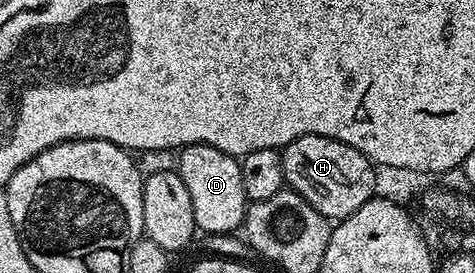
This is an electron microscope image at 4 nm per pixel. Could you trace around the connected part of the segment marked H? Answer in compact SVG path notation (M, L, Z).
M302 135L282 150L284 180L314 211L329 219L343 219L354 215L362 203L372 200L375 194L377 166L362 151L322 135Z

